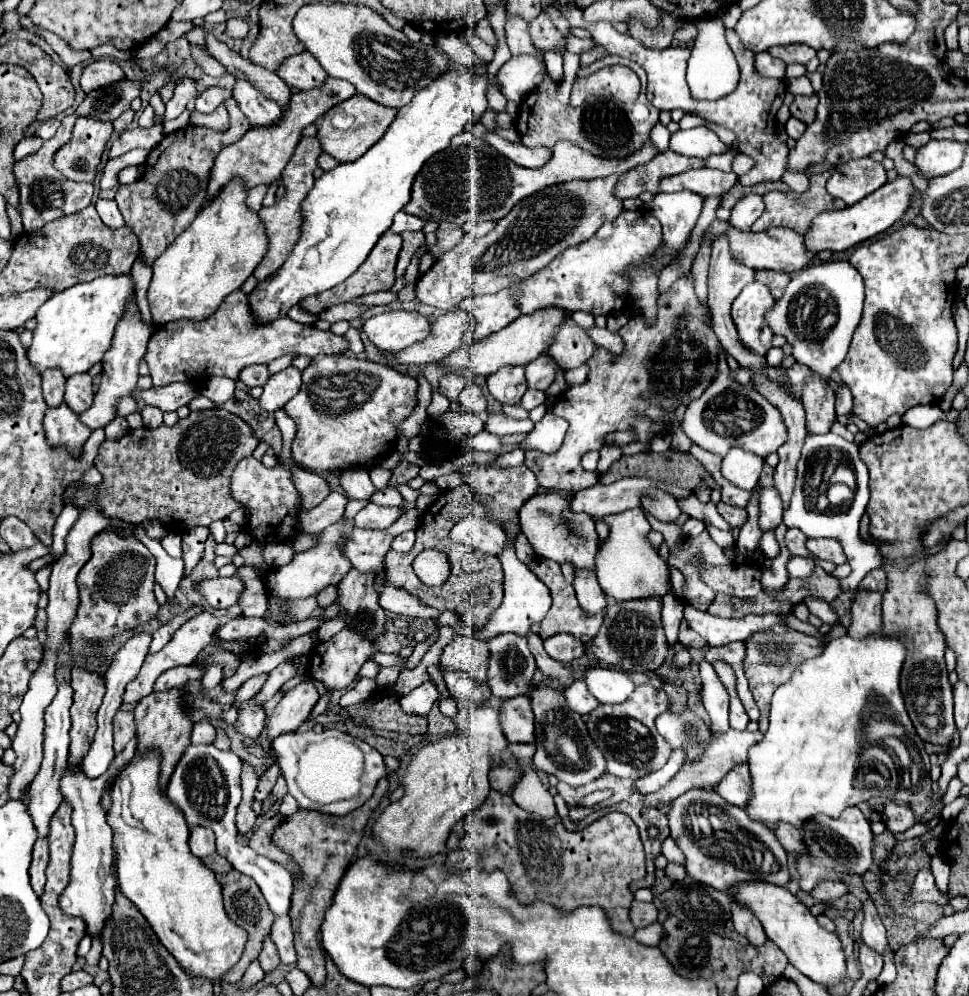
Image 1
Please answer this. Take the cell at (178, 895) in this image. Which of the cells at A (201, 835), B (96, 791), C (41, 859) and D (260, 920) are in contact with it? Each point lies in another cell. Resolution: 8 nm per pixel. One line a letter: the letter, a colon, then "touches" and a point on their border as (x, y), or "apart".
A: touches (189, 845)
B: touches (113, 850)
C: apart
D: touches (234, 923)

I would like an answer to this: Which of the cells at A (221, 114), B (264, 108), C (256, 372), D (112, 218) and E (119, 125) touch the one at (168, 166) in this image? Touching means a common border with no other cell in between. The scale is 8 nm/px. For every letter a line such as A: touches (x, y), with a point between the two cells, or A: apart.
A: touches (213, 129)
B: touches (241, 111)
C: apart
D: touches (120, 212)
E: apart

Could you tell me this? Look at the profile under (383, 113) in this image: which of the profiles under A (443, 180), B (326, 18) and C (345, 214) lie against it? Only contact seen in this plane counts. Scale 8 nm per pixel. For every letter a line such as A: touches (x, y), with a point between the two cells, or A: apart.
A: apart
B: touches (376, 101)
C: touches (373, 143)

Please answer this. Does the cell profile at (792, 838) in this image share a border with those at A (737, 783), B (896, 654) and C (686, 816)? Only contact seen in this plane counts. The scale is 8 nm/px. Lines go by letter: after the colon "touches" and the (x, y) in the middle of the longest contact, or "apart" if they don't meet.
A: apart
B: touches (789, 824)
C: touches (780, 842)

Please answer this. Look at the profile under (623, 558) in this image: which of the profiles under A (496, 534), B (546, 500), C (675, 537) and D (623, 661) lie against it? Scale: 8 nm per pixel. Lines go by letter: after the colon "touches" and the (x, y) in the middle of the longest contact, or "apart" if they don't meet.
A: apart
B: touches (595, 555)
C: touches (647, 520)
D: touches (635, 599)

